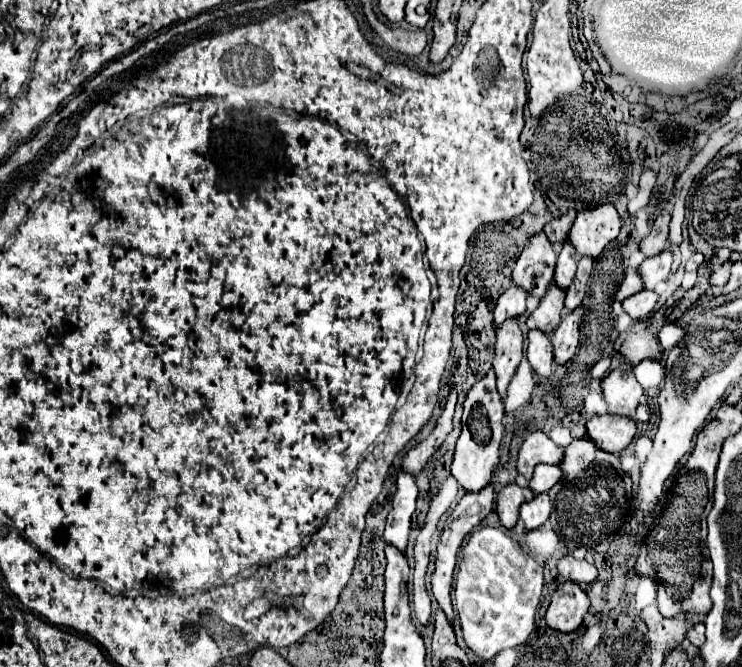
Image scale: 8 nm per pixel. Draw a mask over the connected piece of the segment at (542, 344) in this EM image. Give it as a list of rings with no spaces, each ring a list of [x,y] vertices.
[[[536,329],[528,331],[526,359],[540,379],[550,377],[550,373],[554,369],[554,355],[552,355],[552,343],[550,343],[548,335],[544,335]]]

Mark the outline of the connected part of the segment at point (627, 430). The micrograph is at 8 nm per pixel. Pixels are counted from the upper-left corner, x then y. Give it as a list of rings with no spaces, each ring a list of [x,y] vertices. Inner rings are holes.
[[[596,415],[586,423],[586,433],[606,453],[620,453],[636,435],[636,423],[628,417]]]

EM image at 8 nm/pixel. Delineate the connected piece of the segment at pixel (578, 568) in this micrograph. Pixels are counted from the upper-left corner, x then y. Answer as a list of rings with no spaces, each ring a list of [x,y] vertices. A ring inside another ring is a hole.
[[[566,555],[558,561],[558,575],[574,583],[592,583],[598,575],[596,567],[588,561],[578,561],[572,555]]]

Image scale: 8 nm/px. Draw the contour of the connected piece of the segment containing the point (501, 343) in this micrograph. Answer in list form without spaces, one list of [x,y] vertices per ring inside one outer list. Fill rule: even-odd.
[[[506,321],[498,331],[496,331],[496,357],[494,357],[494,373],[498,379],[498,393],[502,399],[506,399],[506,389],[508,383],[512,381],[516,367],[520,365],[524,357],[522,349],[522,333],[518,327],[518,321]]]

